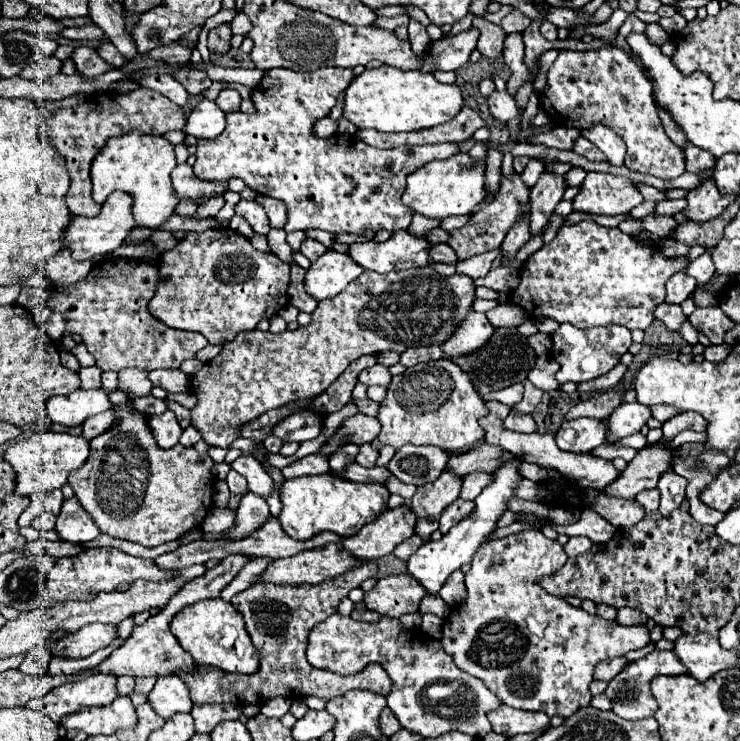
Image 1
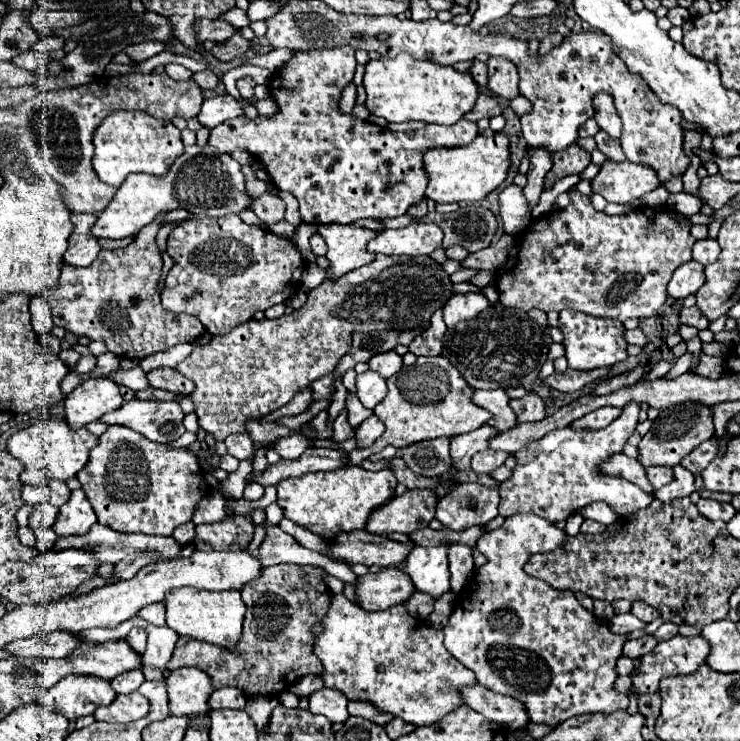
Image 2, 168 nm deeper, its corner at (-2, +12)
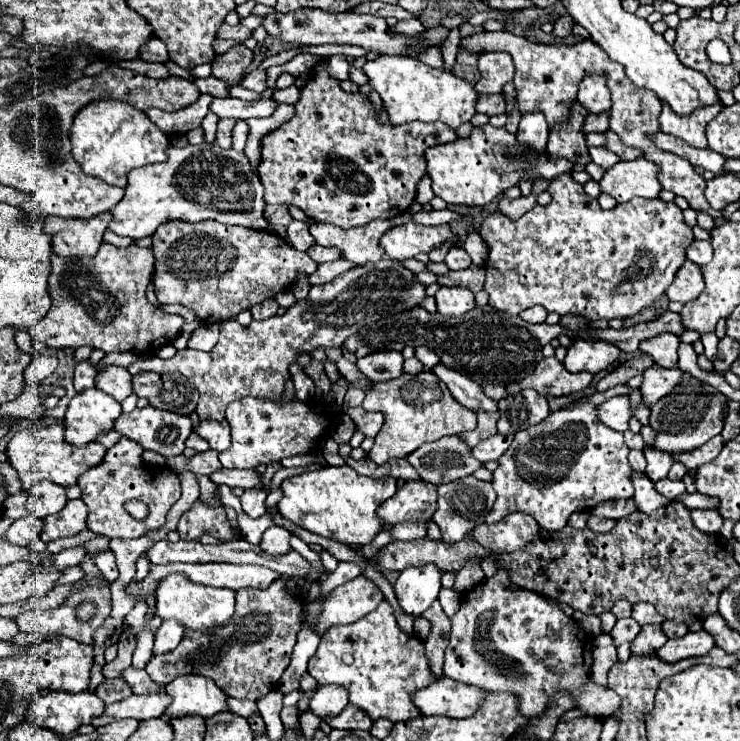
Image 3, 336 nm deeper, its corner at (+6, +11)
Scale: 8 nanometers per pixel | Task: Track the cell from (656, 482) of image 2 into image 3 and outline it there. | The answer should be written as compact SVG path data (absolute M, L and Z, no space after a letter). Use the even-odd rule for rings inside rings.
M646 445L644 447L644 455L646 455L646 461L648 461L648 467L646 467L646 475L652 479L652 481L660 481L668 475L674 459L670 453L664 453L660 449L656 449L654 445Z

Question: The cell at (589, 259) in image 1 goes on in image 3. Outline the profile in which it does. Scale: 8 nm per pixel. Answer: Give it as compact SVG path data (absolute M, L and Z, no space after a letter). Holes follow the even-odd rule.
M568 173L554 177L548 185L548 193L552 195L548 205L534 205L516 221L496 211L480 225L478 233L490 249L484 265L484 291L490 295L490 305L496 311L518 315L528 307L542 305L548 313L554 311L560 317L582 315L586 321L624 319L650 307L670 287L676 271L686 261L686 247L694 241L692 227L684 223L682 209L676 203L634 197L604 211Z

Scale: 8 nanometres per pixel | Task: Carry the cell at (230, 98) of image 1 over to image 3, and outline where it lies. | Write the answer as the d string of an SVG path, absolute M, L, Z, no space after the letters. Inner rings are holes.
M254 69L254 71L246 73L244 81L242 81L242 87L252 89L256 93L264 93L266 91L266 71L264 69Z

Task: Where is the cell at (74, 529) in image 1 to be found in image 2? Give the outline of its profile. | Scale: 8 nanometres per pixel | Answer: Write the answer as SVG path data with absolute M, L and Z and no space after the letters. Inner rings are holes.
M78 488L70 494L70 500L60 506L60 514L54 524L54 530L58 536L86 534L94 522L96 522L96 514L84 496L84 490Z

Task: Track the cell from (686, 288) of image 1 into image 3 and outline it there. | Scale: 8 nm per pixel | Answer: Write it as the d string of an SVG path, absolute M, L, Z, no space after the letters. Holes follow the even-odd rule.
M686 261L680 267L680 271L676 273L666 295L670 297L670 301L688 303L688 301L696 299L702 291L704 291L704 279L702 279L702 273L700 273L700 265Z

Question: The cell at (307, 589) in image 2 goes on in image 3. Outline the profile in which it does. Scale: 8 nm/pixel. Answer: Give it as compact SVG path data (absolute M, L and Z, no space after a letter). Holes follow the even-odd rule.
M284 579L274 581L270 589L240 589L236 591L236 611L224 627L184 635L174 651L152 655L146 673L160 689L178 675L204 675L234 699L258 701L278 687L288 667L302 623L302 607L302 595L288 595Z

